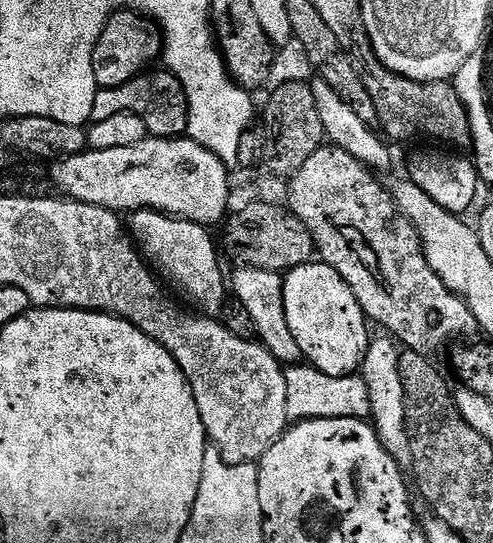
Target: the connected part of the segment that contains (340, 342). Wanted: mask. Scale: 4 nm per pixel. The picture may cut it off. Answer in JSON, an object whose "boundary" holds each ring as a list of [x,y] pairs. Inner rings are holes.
{"boundary":[[[324,261],[304,263],[284,276],[287,325],[301,346],[302,356],[331,377],[360,372],[369,352],[371,334],[366,308],[362,307],[348,281]]]}

